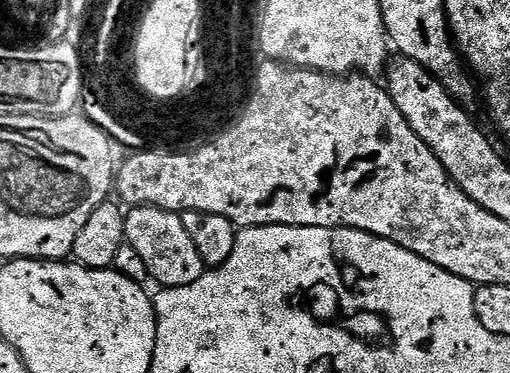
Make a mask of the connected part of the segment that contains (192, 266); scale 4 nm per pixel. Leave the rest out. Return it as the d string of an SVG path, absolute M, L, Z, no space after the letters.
M132 206L127 209L128 216L123 217L125 241L138 252L142 261L145 262L146 270L153 281L157 280L157 285L166 288L177 288L178 286L190 286L198 282L198 278L204 275L206 265L190 234L186 234L183 215L179 212L168 212L165 208L150 208L147 206Z

